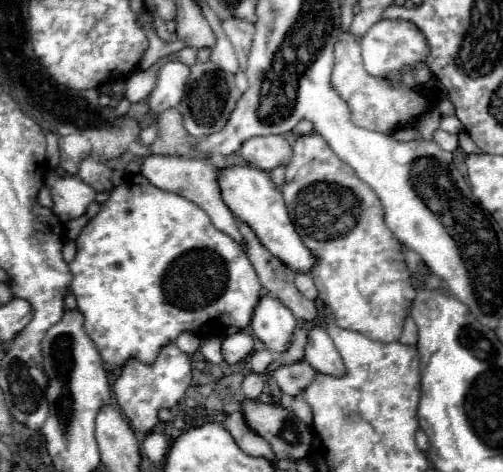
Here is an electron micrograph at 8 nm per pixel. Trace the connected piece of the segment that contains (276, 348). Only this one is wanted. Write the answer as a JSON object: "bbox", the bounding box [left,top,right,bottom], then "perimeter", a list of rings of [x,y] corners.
{"bbox":[251,294,295,354],"perimeter":[[[271,294],[261,296],[251,318],[251,330],[273,354],[279,354],[287,348],[295,326],[295,316],[279,298]]]}

